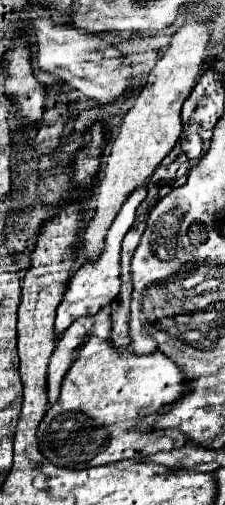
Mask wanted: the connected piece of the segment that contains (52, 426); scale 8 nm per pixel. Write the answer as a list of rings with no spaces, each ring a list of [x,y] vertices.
[[[91,337],[79,349],[79,359],[73,363],[71,371],[63,379],[63,387],[61,387],[61,395],[57,403],[53,403],[47,409],[45,417],[41,419],[41,425],[37,429],[39,449],[53,465],[67,467],[67,469],[89,469],[89,467],[117,463],[123,459],[143,459],[159,451],[181,449],[189,443],[189,437],[185,433],[181,431],[139,431],[137,423],[143,417],[153,415],[161,407],[175,403],[183,395],[187,395],[189,391],[187,379],[189,377],[161,351],[155,351],[149,355],[137,355],[129,349],[119,351],[117,347],[113,347],[111,341]]]

